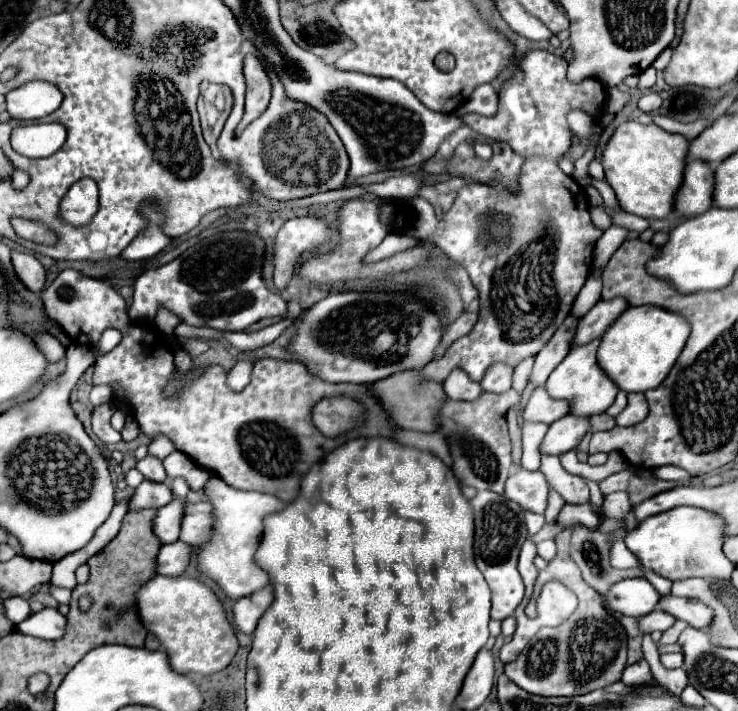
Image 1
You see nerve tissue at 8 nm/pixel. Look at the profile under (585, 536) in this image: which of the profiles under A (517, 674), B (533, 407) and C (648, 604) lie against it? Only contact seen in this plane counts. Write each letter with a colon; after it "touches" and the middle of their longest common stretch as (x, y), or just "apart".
A: touches (579, 567)
B: apart
C: touches (619, 581)

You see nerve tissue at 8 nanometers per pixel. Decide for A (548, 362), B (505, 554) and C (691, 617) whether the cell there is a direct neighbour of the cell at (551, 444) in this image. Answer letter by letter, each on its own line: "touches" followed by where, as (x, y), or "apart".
A: apart
B: apart
C: apart

